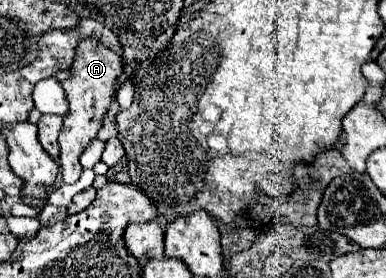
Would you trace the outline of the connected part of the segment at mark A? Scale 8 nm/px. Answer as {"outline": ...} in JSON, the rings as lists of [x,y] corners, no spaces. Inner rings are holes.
{"outline":[[[85,37],[77,45],[75,59],[69,67],[71,75],[69,75],[69,79],[65,79],[61,83],[65,89],[67,103],[69,103],[69,111],[65,115],[65,123],[59,133],[59,147],[61,147],[59,161],[63,167],[61,177],[65,183],[75,183],[79,179],[79,175],[81,175],[79,157],[91,145],[91,141],[97,137],[99,129],[105,123],[107,111],[109,111],[111,103],[115,101],[117,79],[123,73],[123,67],[125,67],[125,57],[121,53],[109,49],[95,37]]]}

